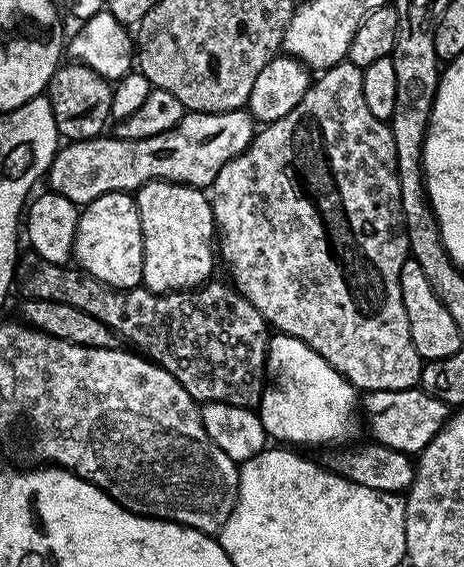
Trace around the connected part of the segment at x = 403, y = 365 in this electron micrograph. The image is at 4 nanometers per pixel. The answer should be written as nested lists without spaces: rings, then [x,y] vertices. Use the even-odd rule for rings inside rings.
[[[346,60],[335,64],[330,70],[320,71],[310,81],[303,100],[299,100],[299,104],[295,104],[295,108],[291,108],[283,120],[262,125],[256,131],[253,143],[239,156],[223,164],[223,168],[219,168],[219,176],[215,176],[211,187],[211,201],[213,220],[219,231],[219,250],[225,253],[229,261],[229,270],[234,278],[232,281],[274,331],[295,336],[303,340],[303,344],[315,348],[315,352],[319,352],[319,356],[323,356],[323,360],[327,360],[327,364],[339,371],[358,392],[411,390],[420,383],[423,360],[419,352],[415,352],[411,328],[407,324],[407,308],[403,308],[399,288],[399,272],[410,253],[409,237],[403,220],[403,200],[399,192],[395,136],[391,136],[388,122],[379,120],[379,116],[374,116],[367,109],[363,96],[362,67]]]

